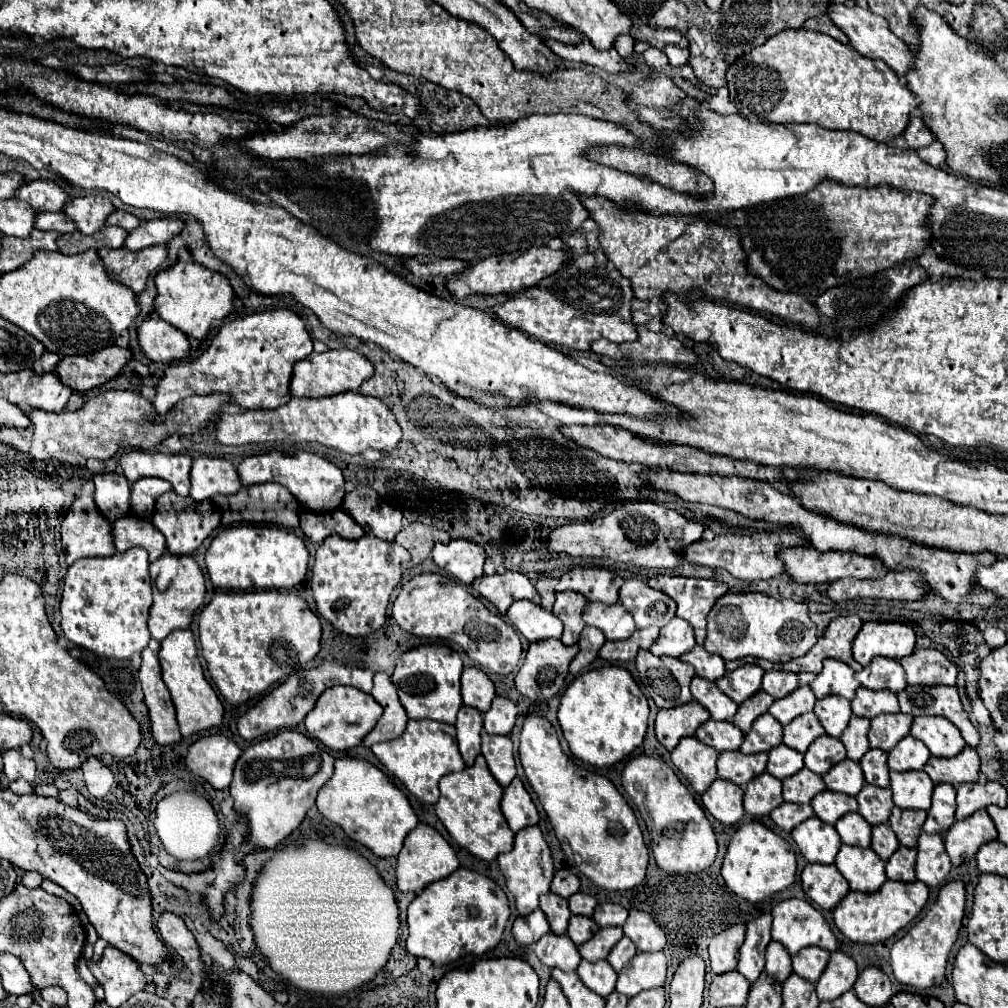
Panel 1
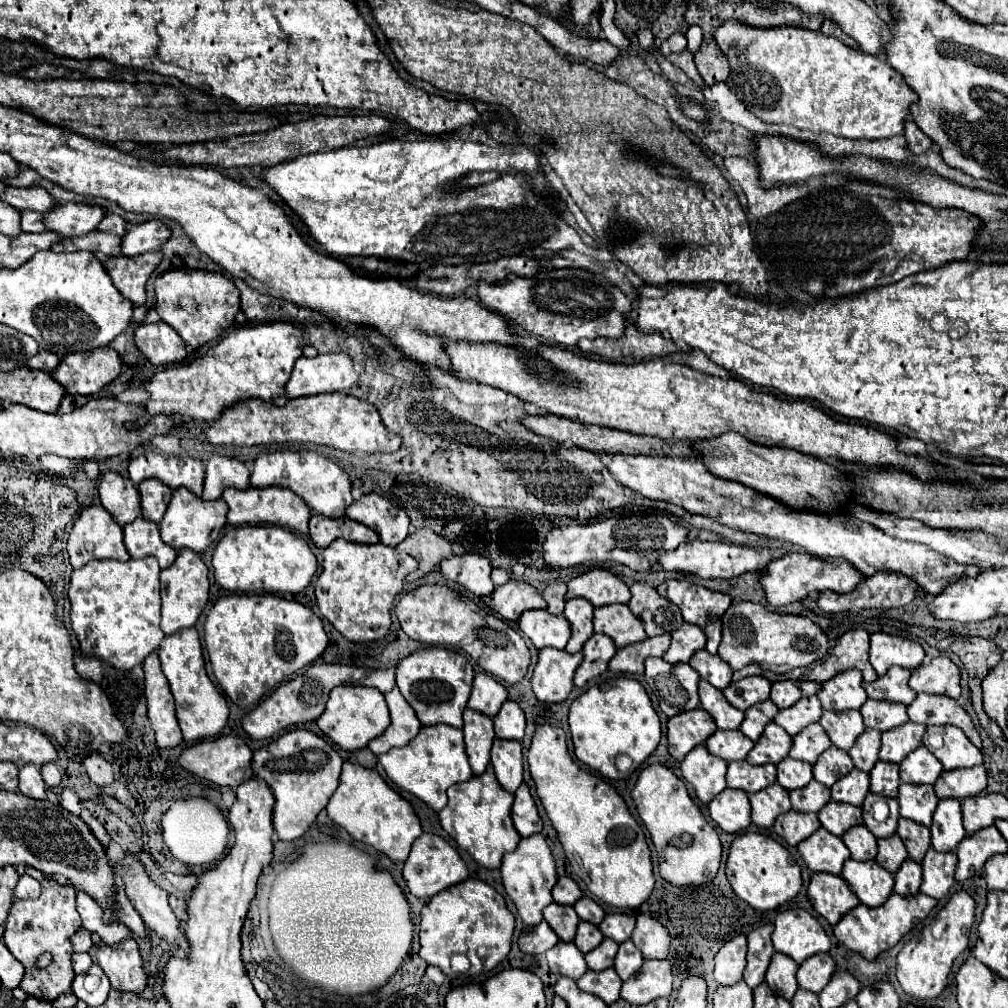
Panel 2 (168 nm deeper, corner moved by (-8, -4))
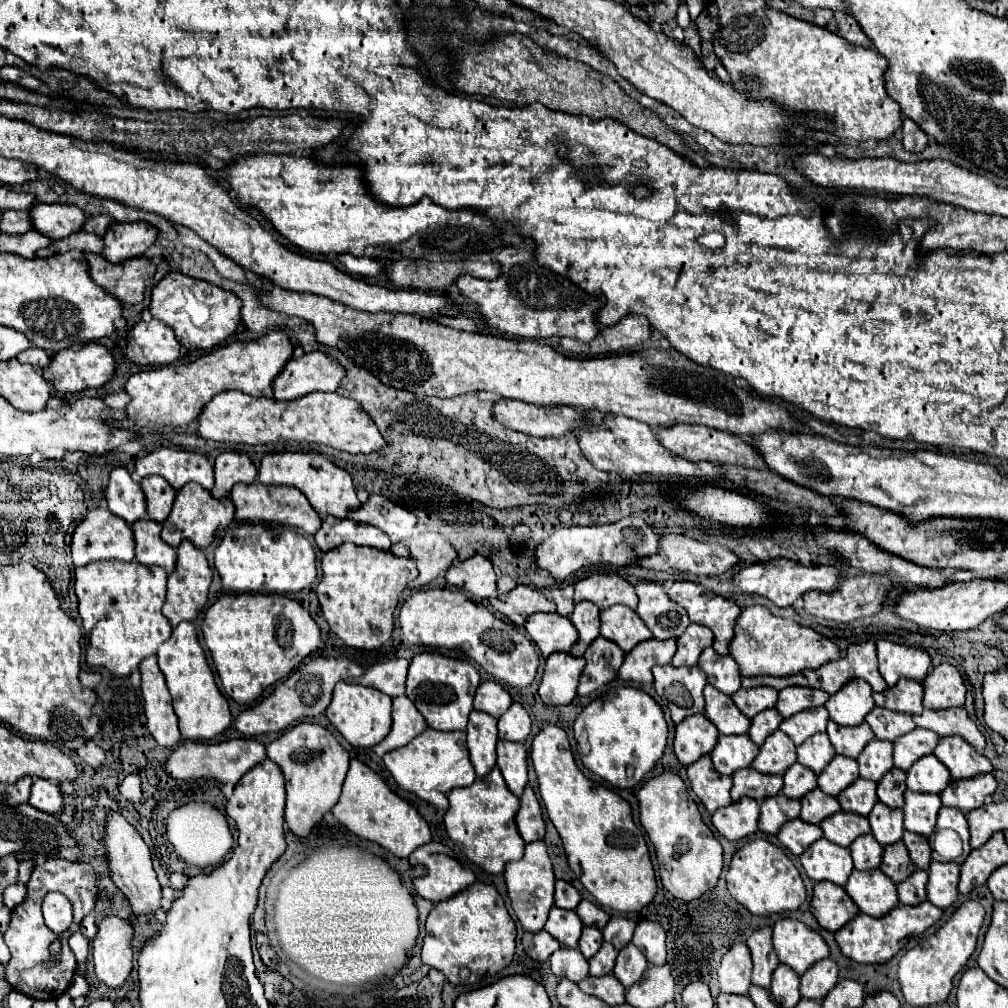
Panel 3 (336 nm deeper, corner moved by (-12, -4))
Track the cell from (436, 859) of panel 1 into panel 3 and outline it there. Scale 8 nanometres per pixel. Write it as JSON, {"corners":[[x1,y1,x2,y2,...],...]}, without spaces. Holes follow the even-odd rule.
{"corners":[[430,841,422,847,418,847,410,857,410,869,424,867,426,873,420,877,412,877,412,883,420,897,438,903,444,901,460,891,464,891,468,885,474,883,474,873,468,865,458,863,448,855,448,847,442,843]]}

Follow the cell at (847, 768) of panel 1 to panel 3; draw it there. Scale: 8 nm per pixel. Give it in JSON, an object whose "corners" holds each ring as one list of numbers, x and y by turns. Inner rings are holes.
{"corners":[[858,777,852,785,848,785,840,795,838,795,840,807,850,813,860,813,868,815,878,801,876,797,876,783]]}

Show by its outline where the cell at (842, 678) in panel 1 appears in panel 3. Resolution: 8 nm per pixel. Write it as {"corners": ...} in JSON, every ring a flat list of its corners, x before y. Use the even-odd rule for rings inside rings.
{"corners":[[864,679,848,681,840,691,830,695,824,703,830,719,838,725,860,725,866,713,874,707,872,687]]}

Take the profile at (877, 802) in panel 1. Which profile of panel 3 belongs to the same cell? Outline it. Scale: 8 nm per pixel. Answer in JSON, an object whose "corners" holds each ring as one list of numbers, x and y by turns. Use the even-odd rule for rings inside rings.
{"corners":[[876,803,872,813,868,815,872,835,880,845,890,845,902,839,904,827,902,827,902,809,890,809,884,803]]}

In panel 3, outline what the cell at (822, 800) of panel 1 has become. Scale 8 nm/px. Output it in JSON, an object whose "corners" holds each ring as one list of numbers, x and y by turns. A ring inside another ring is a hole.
{"corners":[[838,811,836,815,824,819,820,827,828,841,842,847,848,847,856,837,870,833,868,819,864,815,848,813,848,811]]}

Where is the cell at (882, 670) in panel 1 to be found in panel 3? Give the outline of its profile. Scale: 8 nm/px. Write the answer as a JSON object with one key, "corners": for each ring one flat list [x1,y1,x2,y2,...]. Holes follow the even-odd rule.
{"corners":[[900,679,894,687,888,687,884,693,874,693,874,701,878,707,902,711,908,715,920,713,924,709,922,685,920,681,912,681,912,679]]}

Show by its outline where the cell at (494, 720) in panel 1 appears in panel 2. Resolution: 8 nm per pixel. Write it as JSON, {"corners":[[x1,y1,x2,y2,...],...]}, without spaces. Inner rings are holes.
{"corners":[[506,701,500,713,494,717,494,731,498,739,522,739,526,729,524,711,514,701]]}

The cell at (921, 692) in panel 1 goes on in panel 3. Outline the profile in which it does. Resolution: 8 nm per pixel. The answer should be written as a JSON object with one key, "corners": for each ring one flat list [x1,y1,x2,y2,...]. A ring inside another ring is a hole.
{"corners":[[950,707,950,709,924,709,920,715,912,715,914,723,924,729,936,731,940,737,944,735,962,735,978,753,984,751,986,739,968,717,964,707]]}

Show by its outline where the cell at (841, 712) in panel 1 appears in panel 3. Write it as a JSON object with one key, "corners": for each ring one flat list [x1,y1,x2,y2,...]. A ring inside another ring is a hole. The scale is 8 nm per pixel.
{"corners":[[828,721,826,731,828,731,828,737,830,737,836,753,852,757,852,759,856,759,860,755,860,751,864,749,864,745,868,741,872,741,872,737,874,737,874,733,866,721,860,725,854,725,854,727,844,727,844,725,836,725,834,721]]}

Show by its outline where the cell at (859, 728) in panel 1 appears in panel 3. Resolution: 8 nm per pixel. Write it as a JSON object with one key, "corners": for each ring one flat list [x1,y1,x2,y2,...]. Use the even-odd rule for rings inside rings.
{"corners":[[872,739,856,761,860,765,860,777,880,781,880,777,892,769,892,741]]}

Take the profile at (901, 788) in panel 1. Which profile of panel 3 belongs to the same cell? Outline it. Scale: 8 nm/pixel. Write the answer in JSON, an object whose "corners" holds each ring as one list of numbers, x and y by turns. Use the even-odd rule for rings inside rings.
{"corners":[[906,789,904,793,904,829,918,835,932,835,936,827,936,815,942,807,936,793,916,793]]}

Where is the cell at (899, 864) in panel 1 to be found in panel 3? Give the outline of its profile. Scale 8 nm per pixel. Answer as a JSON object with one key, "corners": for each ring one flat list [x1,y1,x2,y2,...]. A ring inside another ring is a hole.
{"corners":[[916,869,914,873,910,873,908,879,898,883,896,889,898,889,900,903,904,903,904,905,922,903,926,899,926,881,928,881,928,873]]}

